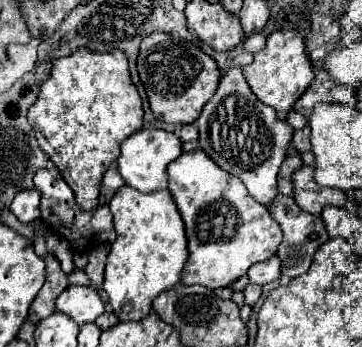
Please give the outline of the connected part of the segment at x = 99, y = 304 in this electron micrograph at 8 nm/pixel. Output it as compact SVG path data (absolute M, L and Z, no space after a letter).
M68 286L56 300L56 308L76 324L94 322L104 312L104 302L92 286Z

